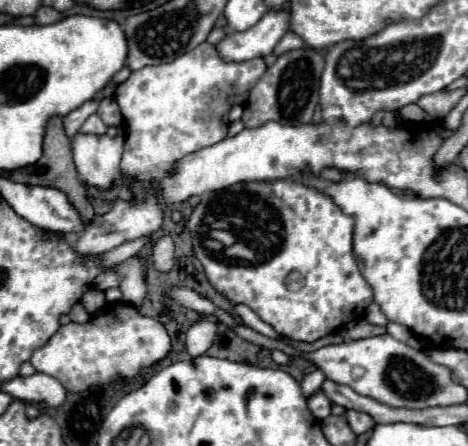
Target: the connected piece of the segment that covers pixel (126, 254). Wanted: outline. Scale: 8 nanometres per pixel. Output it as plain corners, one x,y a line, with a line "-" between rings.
148,237
134,239
134,241
126,241
126,243
114,247
110,253
100,255
100,261
102,261
104,267
108,267
108,265
116,265
116,263
122,263
122,261
126,261
126,259
138,255
138,253
144,249
144,245
146,245
148,241
150,241

